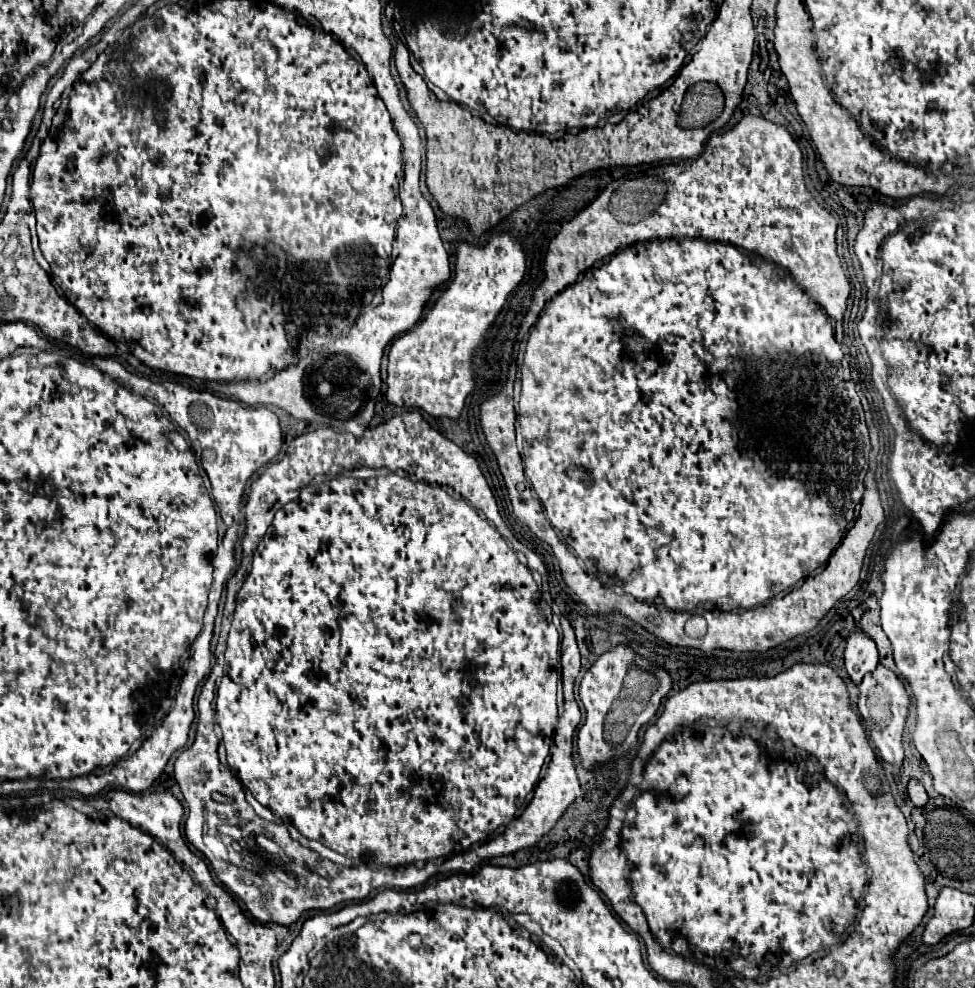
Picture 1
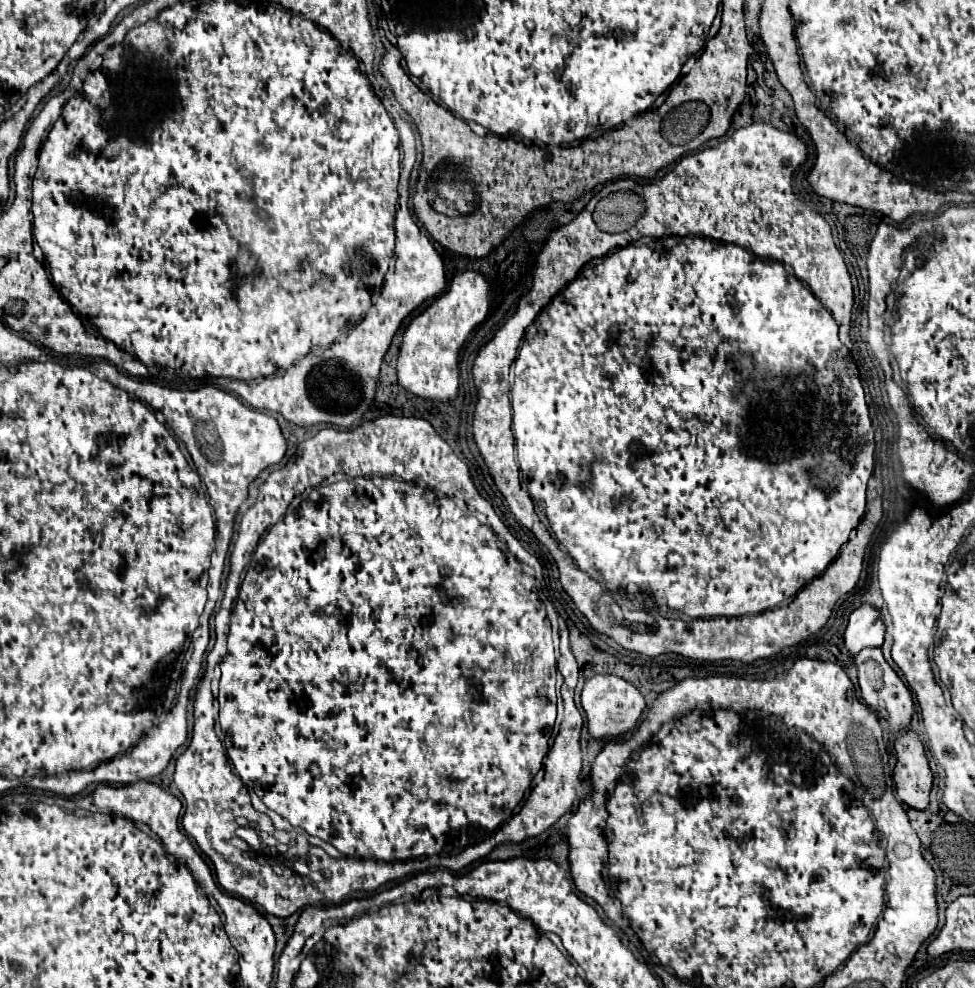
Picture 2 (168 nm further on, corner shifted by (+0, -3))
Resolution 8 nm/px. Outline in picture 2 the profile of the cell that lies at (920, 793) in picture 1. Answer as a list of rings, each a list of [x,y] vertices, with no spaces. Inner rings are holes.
[[[911,729],[901,733],[894,742],[897,763],[893,769],[893,781],[897,795],[913,809],[925,811],[929,807],[929,793],[933,787],[933,771],[925,757],[925,747],[919,735]]]

